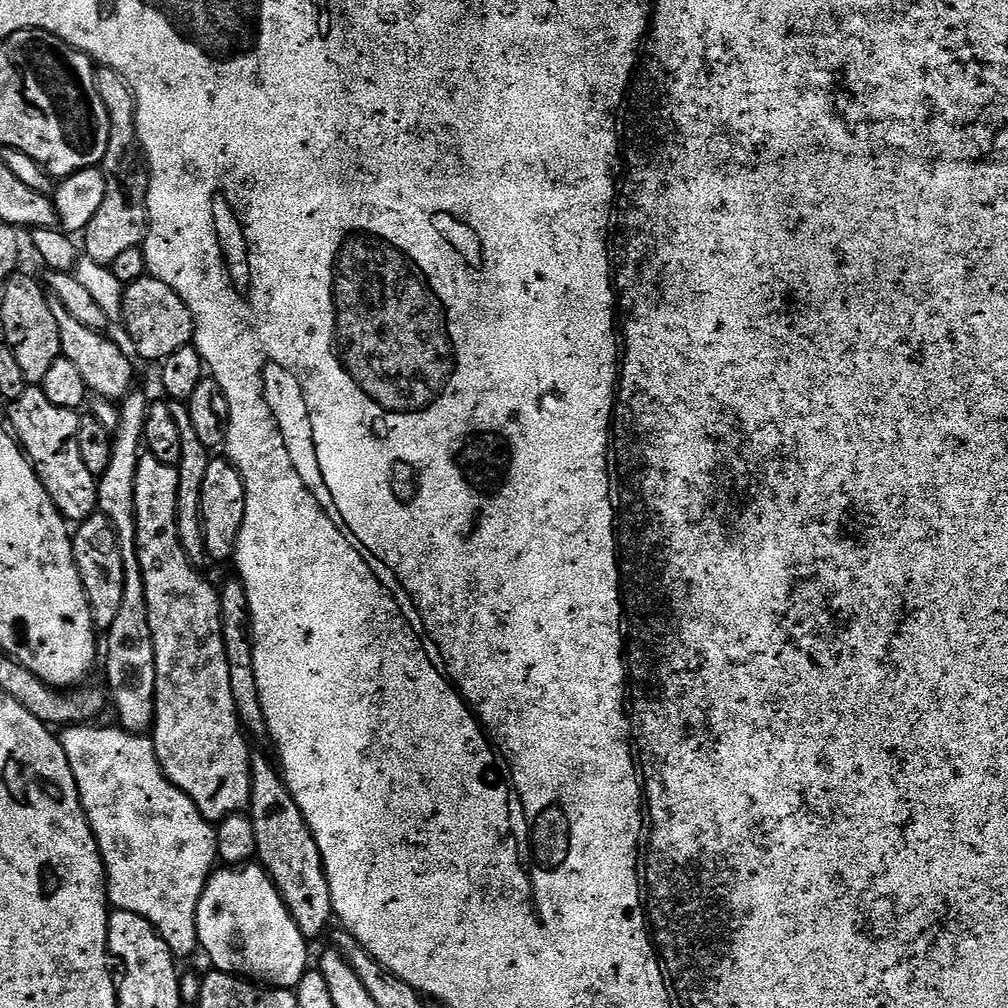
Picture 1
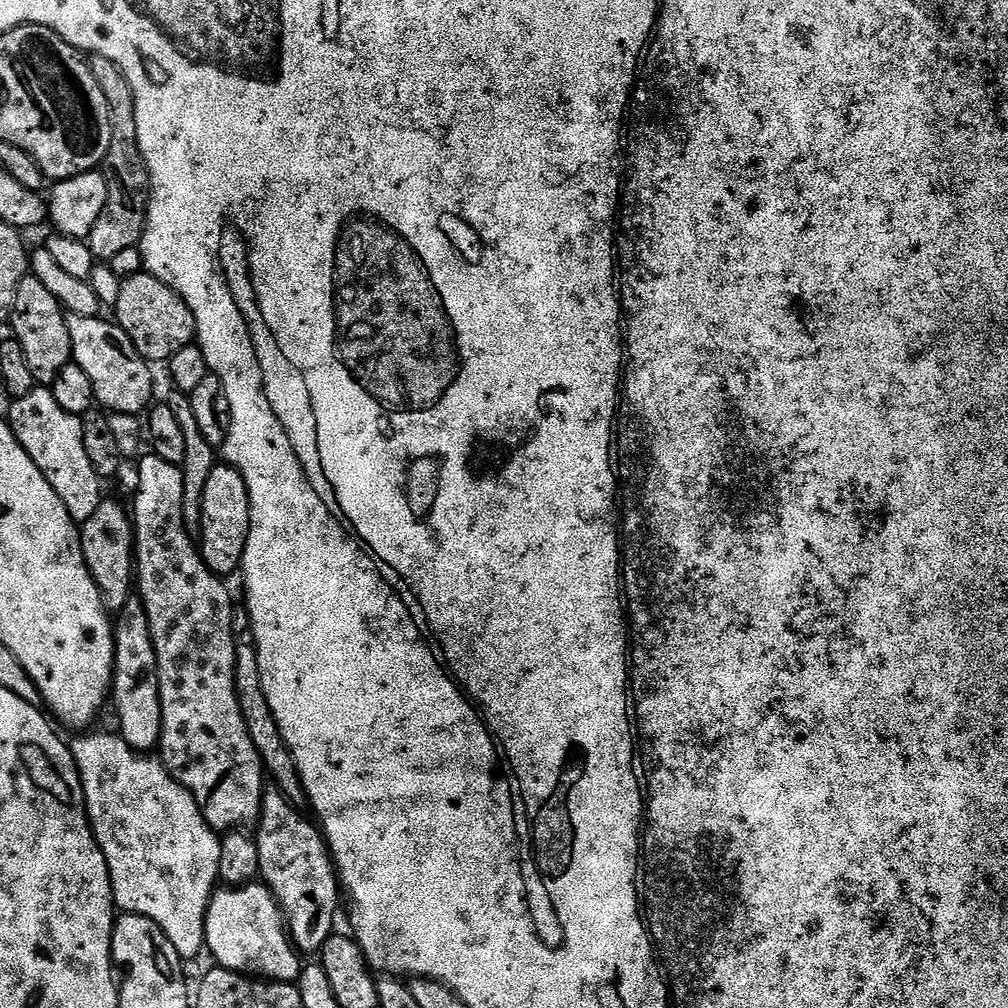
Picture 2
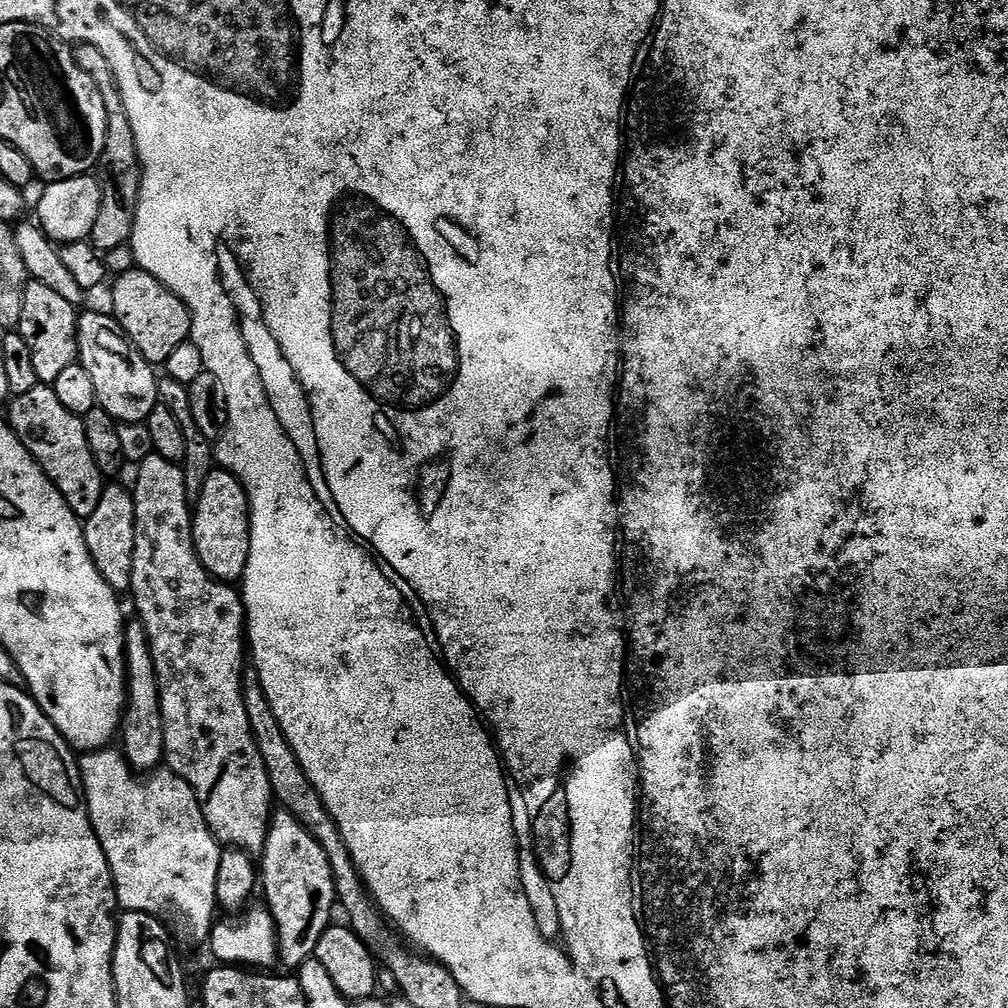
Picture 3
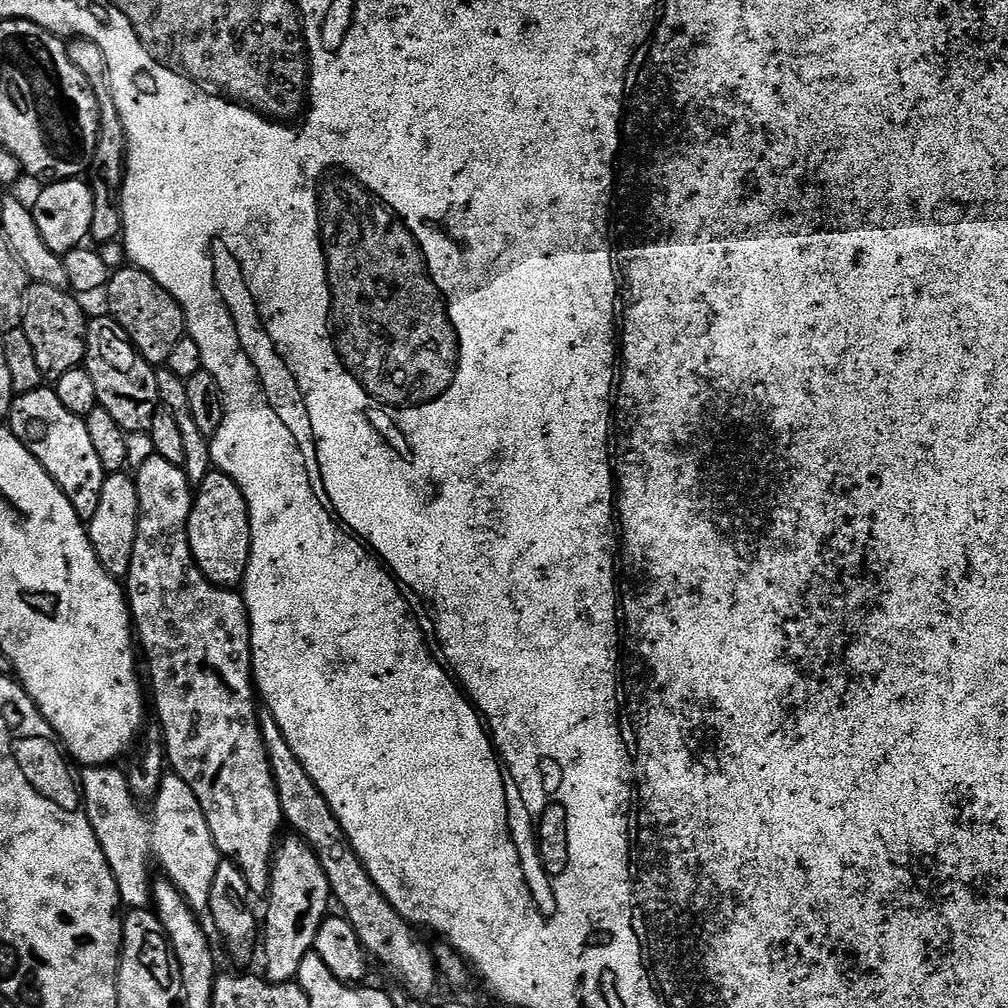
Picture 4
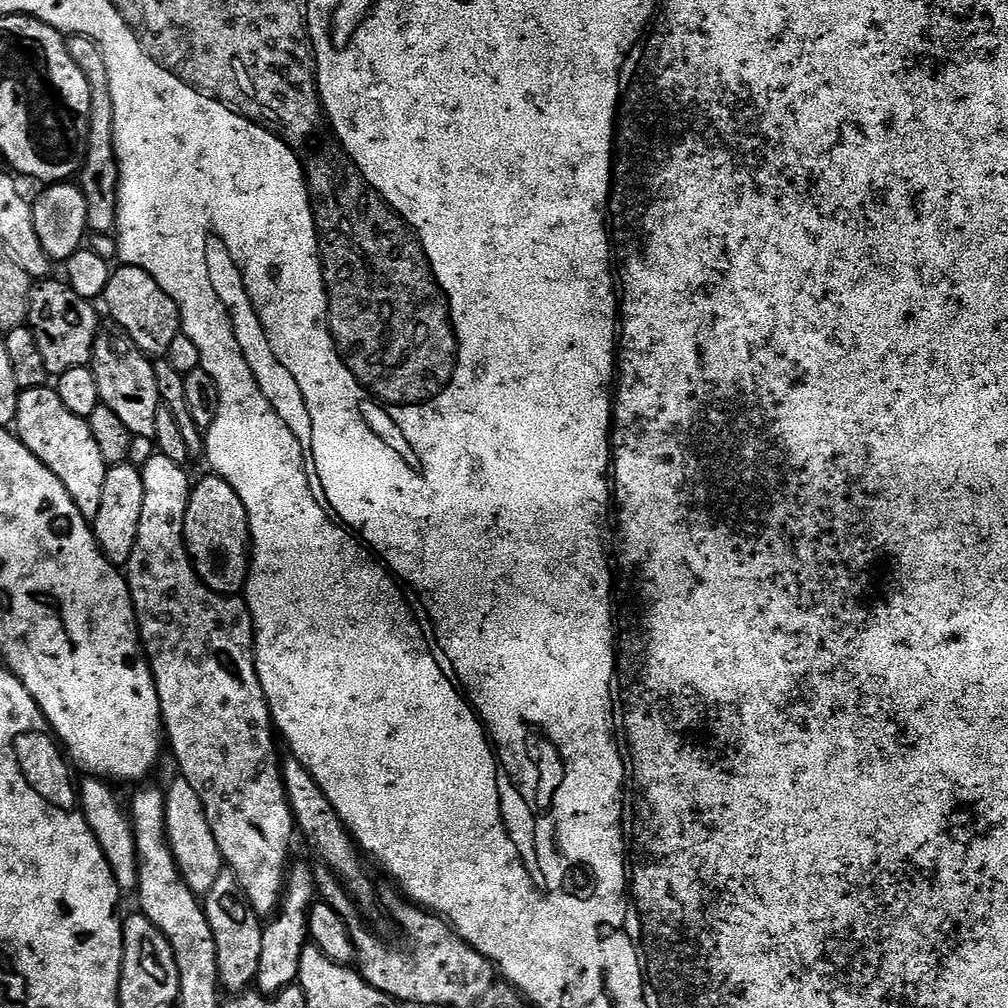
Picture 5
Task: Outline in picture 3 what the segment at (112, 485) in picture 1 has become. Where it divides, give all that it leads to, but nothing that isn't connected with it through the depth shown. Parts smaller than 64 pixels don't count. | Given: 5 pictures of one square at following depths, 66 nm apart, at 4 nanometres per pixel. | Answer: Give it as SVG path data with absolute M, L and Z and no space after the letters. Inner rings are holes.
M139 618L129 619L124 630L124 669L128 679L128 703L124 709L122 731L118 740L119 743L124 743L124 760L133 772L151 774L165 763L166 730L162 718L158 674L154 670L154 654L150 638Z

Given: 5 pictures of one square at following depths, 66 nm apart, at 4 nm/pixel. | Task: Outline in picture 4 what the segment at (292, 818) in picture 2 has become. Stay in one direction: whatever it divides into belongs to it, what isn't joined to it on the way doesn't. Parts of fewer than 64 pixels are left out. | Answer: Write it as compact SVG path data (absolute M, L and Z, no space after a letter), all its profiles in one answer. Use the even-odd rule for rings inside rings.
M289 835L289 840L281 839L276 846L276 853L272 855L272 877L268 883L266 899L268 909L262 912L262 956L264 952L263 975L272 984L293 983L298 974L298 966L302 966L302 958L312 951L314 937L318 934L318 926L330 915L328 904L333 903L330 882L326 878L326 870L322 870L322 862L310 850L306 841L299 836Z

